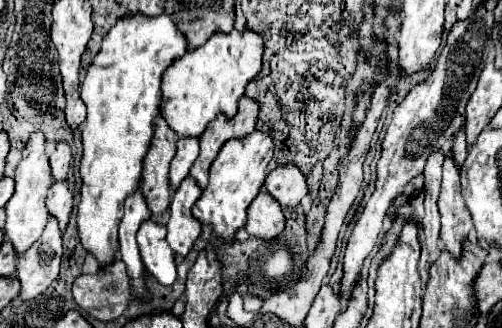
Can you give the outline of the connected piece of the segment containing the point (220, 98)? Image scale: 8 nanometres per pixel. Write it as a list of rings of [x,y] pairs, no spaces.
[[[231,31],[229,35],[225,33],[215,33],[205,45],[201,45],[195,51],[187,51],[181,59],[177,59],[165,73],[161,81],[161,105],[159,113],[167,121],[167,125],[177,133],[179,139],[185,137],[199,137],[207,125],[217,119],[219,115],[225,115],[231,119],[237,113],[237,101],[245,91],[245,85],[259,73],[261,69],[261,57],[263,57],[263,39],[257,33],[249,31]]]

